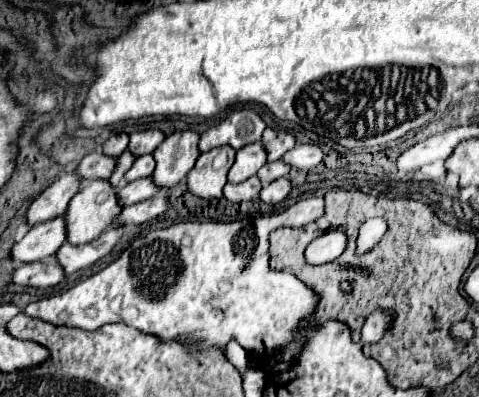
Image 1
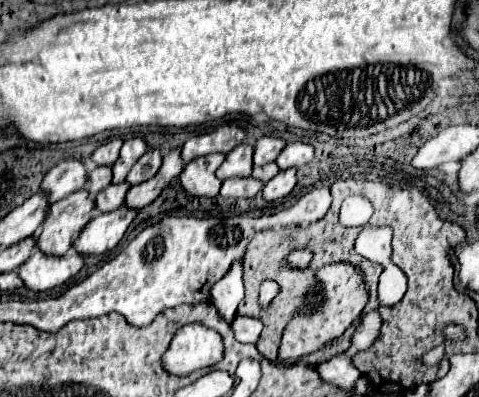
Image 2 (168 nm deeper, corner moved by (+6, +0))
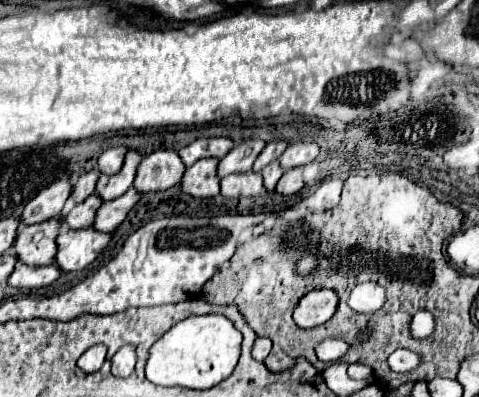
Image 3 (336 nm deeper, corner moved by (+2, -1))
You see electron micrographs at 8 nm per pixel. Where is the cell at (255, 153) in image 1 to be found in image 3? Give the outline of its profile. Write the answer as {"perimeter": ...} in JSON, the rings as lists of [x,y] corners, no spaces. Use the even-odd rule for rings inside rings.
{"perimeter":[[[244,140],[238,146],[234,146],[218,164],[218,178],[224,178],[228,174],[236,172],[250,172],[254,160],[266,146],[264,140]]]}

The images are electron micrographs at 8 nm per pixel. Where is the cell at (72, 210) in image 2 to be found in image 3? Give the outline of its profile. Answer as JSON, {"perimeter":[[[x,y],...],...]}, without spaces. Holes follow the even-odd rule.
{"perimeter":[[[62,216],[50,218],[50,222],[40,222],[34,226],[20,226],[14,242],[18,260],[28,266],[52,264],[60,226],[62,226]]]}

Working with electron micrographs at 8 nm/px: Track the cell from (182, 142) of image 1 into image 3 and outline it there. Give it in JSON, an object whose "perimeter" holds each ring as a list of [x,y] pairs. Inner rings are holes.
{"perimeter":[[[130,188],[120,198],[110,200],[110,202],[104,202],[102,208],[98,210],[96,220],[94,220],[92,226],[96,230],[100,230],[100,232],[114,232],[124,222],[124,218],[128,216],[128,212],[138,204],[140,198],[142,198],[142,192]]]}

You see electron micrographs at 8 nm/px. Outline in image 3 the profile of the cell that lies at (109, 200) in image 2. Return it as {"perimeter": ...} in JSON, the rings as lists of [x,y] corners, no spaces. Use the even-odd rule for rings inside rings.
{"perimeter":[[[92,194],[82,204],[76,204],[72,212],[64,216],[64,222],[70,228],[90,228],[94,222],[94,214],[98,212],[98,206],[102,206],[102,198],[98,198],[98,194]]]}

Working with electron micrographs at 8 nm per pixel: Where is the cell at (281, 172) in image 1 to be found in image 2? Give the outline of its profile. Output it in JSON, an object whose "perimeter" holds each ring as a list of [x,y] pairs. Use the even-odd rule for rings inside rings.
{"perimeter":[[[268,163],[268,165],[262,165],[262,167],[254,167],[252,175],[258,177],[262,183],[268,183],[268,181],[278,173],[278,171],[280,171],[280,169],[278,169],[276,163]]]}

